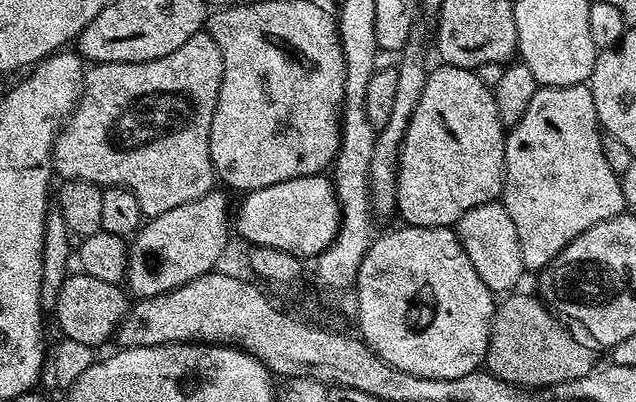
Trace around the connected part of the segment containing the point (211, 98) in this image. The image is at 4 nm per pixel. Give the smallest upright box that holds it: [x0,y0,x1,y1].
[53,29,223,217]

